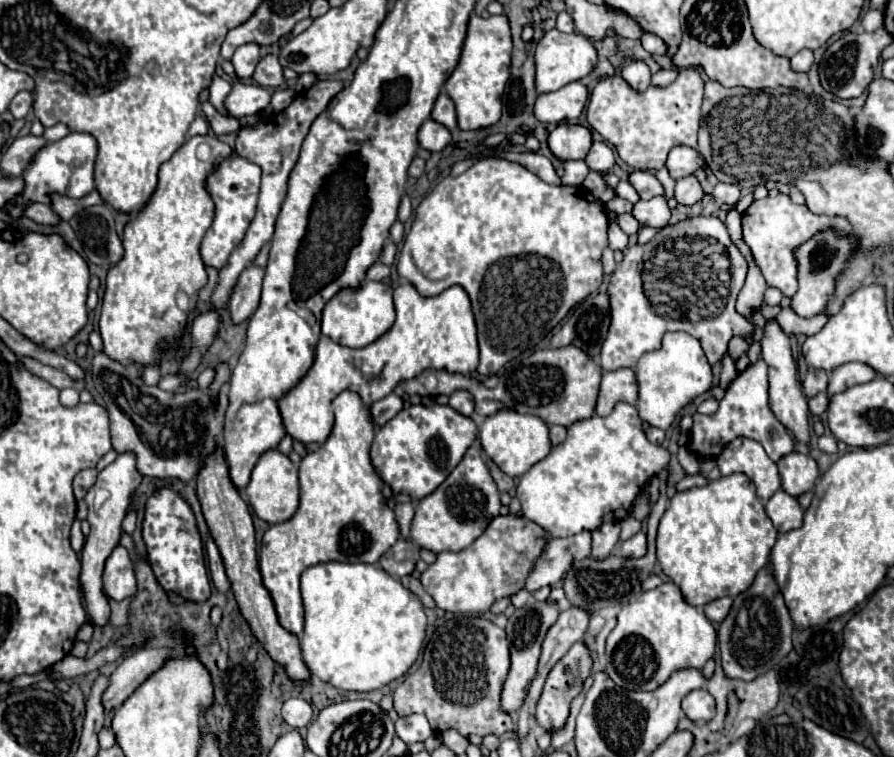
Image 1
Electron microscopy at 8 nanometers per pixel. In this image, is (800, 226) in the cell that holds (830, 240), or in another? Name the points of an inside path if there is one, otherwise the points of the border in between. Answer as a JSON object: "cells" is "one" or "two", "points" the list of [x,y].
{"cells":"two","points":[[792,298],[798,289],[797,262],[793,251],[819,231],[830,229],[837,230],[842,234],[851,232]]}

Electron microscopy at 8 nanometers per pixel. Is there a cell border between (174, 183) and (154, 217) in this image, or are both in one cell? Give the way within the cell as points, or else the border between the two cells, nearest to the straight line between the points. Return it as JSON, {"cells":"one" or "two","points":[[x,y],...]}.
{"cells":"one","points":[[164,199]]}

